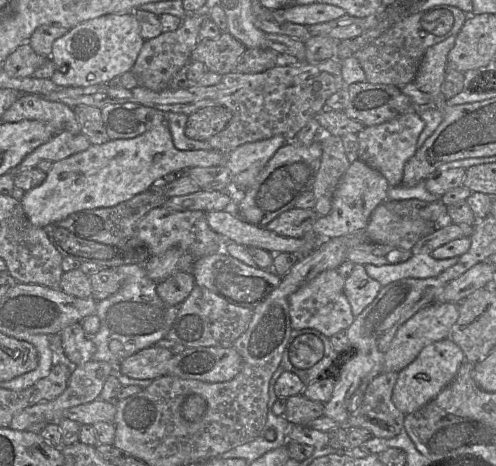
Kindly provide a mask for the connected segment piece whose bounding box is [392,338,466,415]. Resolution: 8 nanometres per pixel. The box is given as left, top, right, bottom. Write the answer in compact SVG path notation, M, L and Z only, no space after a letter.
M450 338L427 344L415 360L398 373L392 393L394 405L404 415L422 408L455 378L465 361L463 351Z

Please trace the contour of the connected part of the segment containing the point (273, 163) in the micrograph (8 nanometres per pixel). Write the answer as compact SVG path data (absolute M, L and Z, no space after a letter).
M318 141L310 145L287 142L267 162L258 174L255 183L255 201L266 213L280 209L280 213L295 207L296 200L307 191L312 191L313 183L320 167L322 147Z

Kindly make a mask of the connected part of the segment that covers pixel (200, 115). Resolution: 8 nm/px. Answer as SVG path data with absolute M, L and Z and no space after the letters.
M208 106L188 115L185 135L191 139L207 141L222 131L230 122L232 112L225 106Z

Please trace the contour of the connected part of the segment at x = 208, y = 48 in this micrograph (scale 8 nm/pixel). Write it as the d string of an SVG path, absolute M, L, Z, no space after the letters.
M228 32L217 39L200 40L191 52L191 60L202 62L207 71L225 75L236 71L238 60L247 47Z

